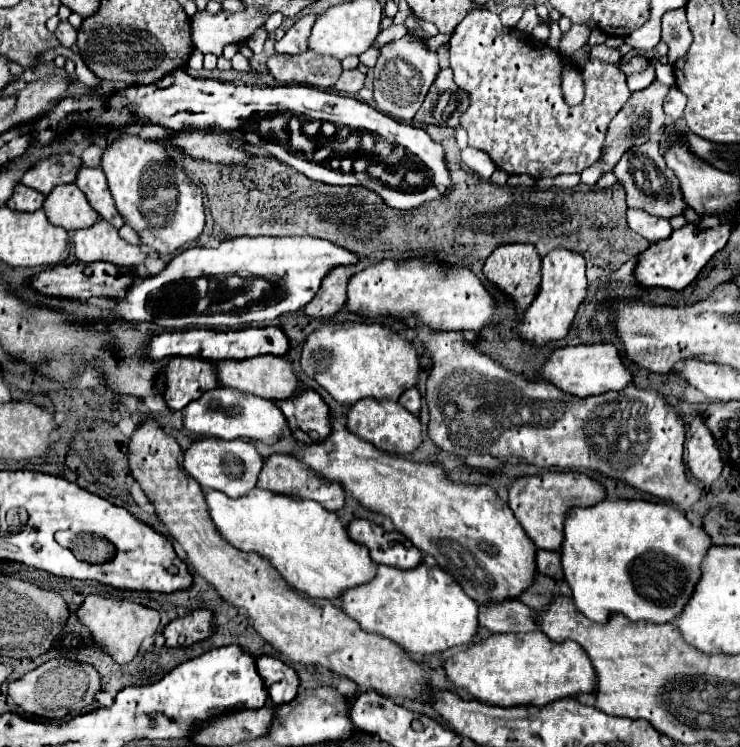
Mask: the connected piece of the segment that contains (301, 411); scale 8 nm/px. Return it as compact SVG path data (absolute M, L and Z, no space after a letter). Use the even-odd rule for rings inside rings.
M300 389L290 399L276 401L276 405L284 413L296 441L318 443L328 437L328 405L316 391Z

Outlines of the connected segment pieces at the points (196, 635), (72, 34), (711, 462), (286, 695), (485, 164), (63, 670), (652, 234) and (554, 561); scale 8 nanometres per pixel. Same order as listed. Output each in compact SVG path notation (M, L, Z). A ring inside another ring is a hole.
M196 609L184 617L176 617L164 627L164 639L168 647L188 647L212 633L212 611Z
M60 21L60 25L54 31L54 35L58 37L58 41L60 41L62 47L70 47L70 45L76 43L76 29L68 21Z
M698 423L694 435L686 443L688 449L688 469L702 483L712 485L722 473L720 451L712 439L712 433L704 423Z
M260 655L256 657L258 673L264 681L264 687L274 705L290 703L298 693L298 675L292 667L284 665L280 659Z
M472 147L462 149L462 161L466 167L470 167L474 173L478 173L480 177L486 177L486 179L496 171L496 165L490 159L490 155L480 149L472 149Z
M50 659L40 667L36 667L34 671L26 673L22 679L8 683L8 697L18 707L22 707L26 713L50 719L60 719L70 713L80 713L86 705L94 701L94 695L98 691L100 691L100 675L94 671L94 667L70 659ZM36 677L48 677L48 679L36 679Z
M628 209L626 217L628 217L628 227L636 231L638 235L646 237L650 243L668 239L668 235L672 233L668 219L652 217L650 213L644 213L642 209Z
M538 551L536 553L536 569L542 575L548 575L552 579L562 579L560 553L558 551Z

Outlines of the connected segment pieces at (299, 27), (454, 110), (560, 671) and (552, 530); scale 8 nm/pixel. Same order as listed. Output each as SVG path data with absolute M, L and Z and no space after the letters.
M306 15L306 17L300 17L292 29L288 29L284 33L284 37L280 41L276 41L276 53L280 55L296 55L296 53L304 53L308 49L306 45L306 39L310 35L310 29L314 25L316 17L314 15Z
M442 69L412 121L458 129L460 117L468 109L468 105L470 97L454 83L452 69Z
M542 631L488 635L444 661L446 679L454 689L466 689L478 701L510 705L546 705L562 697L594 691L594 667L576 641L554 643Z
M542 473L536 477L518 477L508 489L508 505L520 521L526 535L538 549L544 547L560 547L562 543L562 523L564 513L578 505L590 507L604 499L604 487L590 479L586 473Z

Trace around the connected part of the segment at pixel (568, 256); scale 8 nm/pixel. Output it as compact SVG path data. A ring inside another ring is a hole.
M554 249L552 253L542 257L542 283L536 299L524 313L524 321L520 325L522 339L544 343L550 339L562 339L568 333L568 327L578 311L578 305L586 297L586 263L578 251Z

